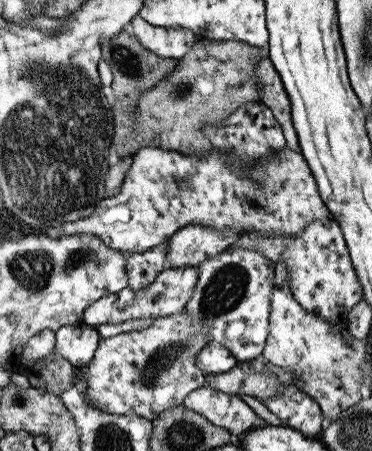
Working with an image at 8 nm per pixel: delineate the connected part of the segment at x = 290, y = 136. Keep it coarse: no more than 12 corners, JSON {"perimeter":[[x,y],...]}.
{"perimeter":[[271,59],[259,61],[261,103],[281,123],[287,149],[301,153],[293,107]]}

